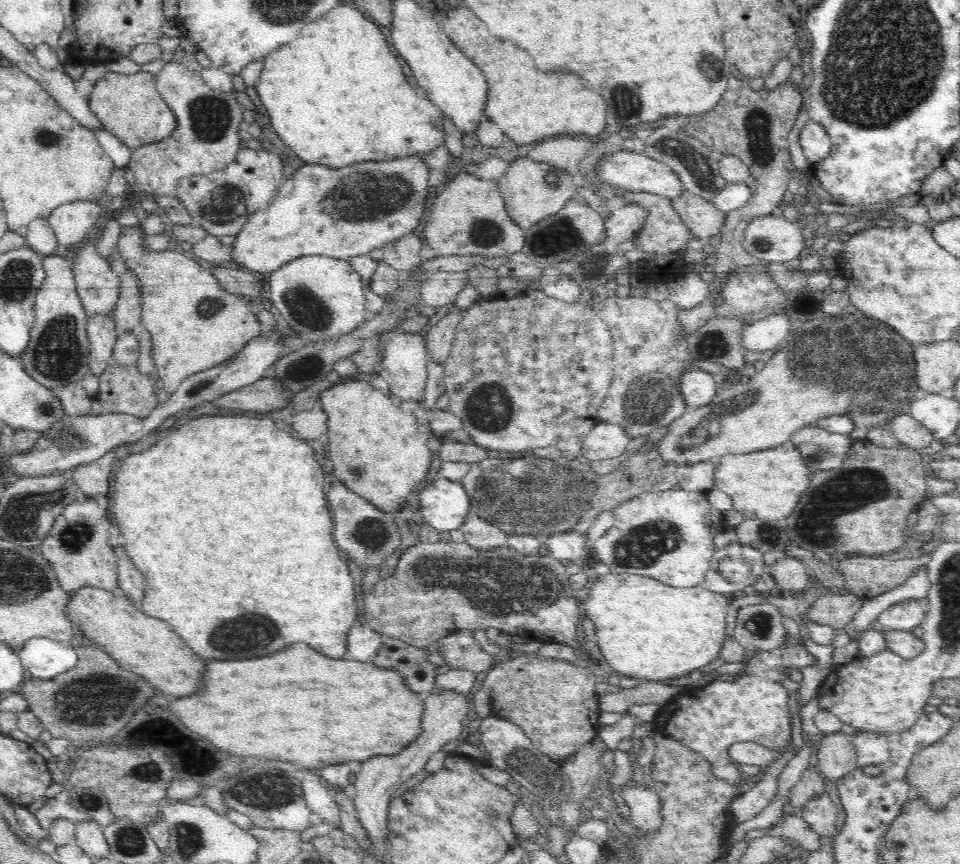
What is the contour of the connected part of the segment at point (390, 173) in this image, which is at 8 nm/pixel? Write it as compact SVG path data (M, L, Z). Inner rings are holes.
M419 155L356 162L342 168L306 163L285 179L268 206L248 217L232 244L232 259L244 270L271 273L298 257L324 255L348 261L352 257L369 254L371 250L412 233L420 224L425 205L432 196L428 169Z

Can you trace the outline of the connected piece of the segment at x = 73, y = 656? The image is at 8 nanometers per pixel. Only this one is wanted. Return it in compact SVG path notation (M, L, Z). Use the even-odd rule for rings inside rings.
M46 637L27 640L16 652L28 677L52 679L71 670L78 662L78 653L71 642Z

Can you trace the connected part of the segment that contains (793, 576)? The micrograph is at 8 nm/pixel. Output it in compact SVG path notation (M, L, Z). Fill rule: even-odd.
M787 555L778 558L771 567L768 567L768 572L777 582L778 589L789 590L792 594L806 590L812 584L812 578L804 564Z

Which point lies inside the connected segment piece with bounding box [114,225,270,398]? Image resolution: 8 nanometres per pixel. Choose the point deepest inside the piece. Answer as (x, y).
(194, 324)

